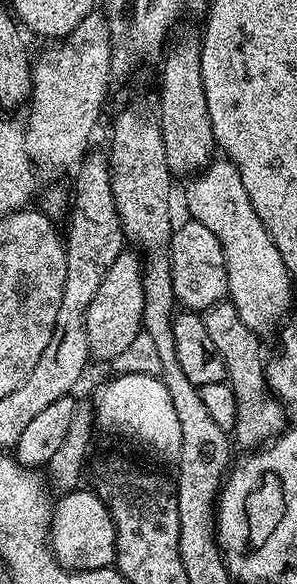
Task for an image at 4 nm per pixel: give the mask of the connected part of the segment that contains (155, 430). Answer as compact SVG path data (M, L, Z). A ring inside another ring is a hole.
M121 374L111 379L97 394L95 426L98 431L106 430L133 442L142 442L173 460L181 451L183 432L179 432L179 416L175 404L171 404L171 392L167 392L164 381L153 374Z

